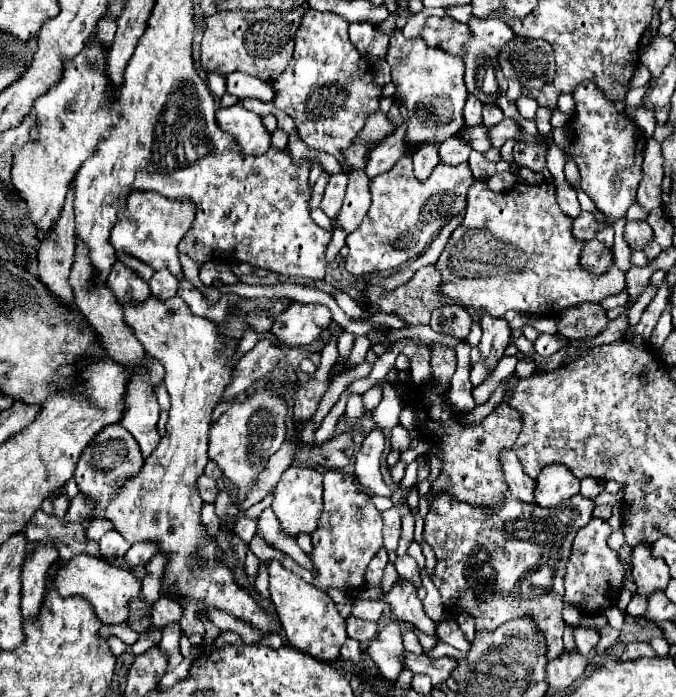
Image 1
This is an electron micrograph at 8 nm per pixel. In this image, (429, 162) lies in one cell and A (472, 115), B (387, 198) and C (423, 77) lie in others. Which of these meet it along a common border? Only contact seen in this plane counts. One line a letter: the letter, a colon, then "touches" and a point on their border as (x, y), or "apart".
A: apart
B: touches (414, 173)
C: touches (423, 145)

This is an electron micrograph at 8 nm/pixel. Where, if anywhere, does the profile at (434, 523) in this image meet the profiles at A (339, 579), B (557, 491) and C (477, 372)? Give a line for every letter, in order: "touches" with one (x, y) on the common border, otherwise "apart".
A: apart
B: touches (557, 504)
C: apart

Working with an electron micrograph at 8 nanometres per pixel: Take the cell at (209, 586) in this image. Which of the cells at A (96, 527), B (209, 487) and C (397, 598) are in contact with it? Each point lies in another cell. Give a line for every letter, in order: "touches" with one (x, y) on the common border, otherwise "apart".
A: touches (110, 522)
B: touches (199, 489)
C: apart

